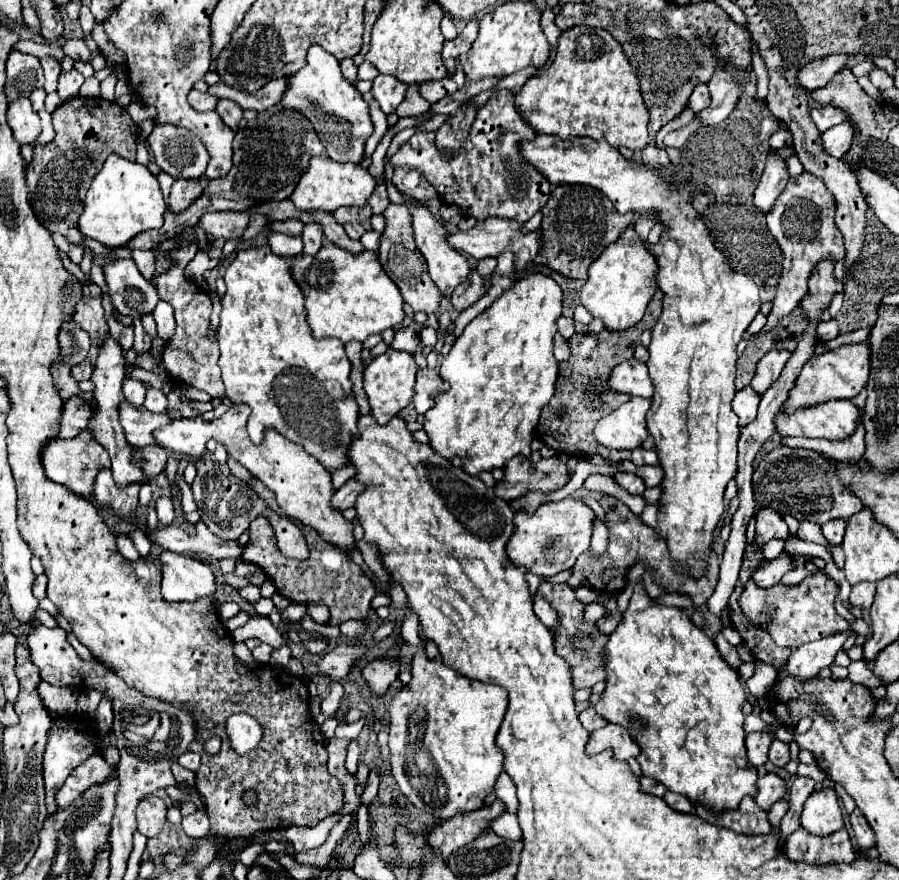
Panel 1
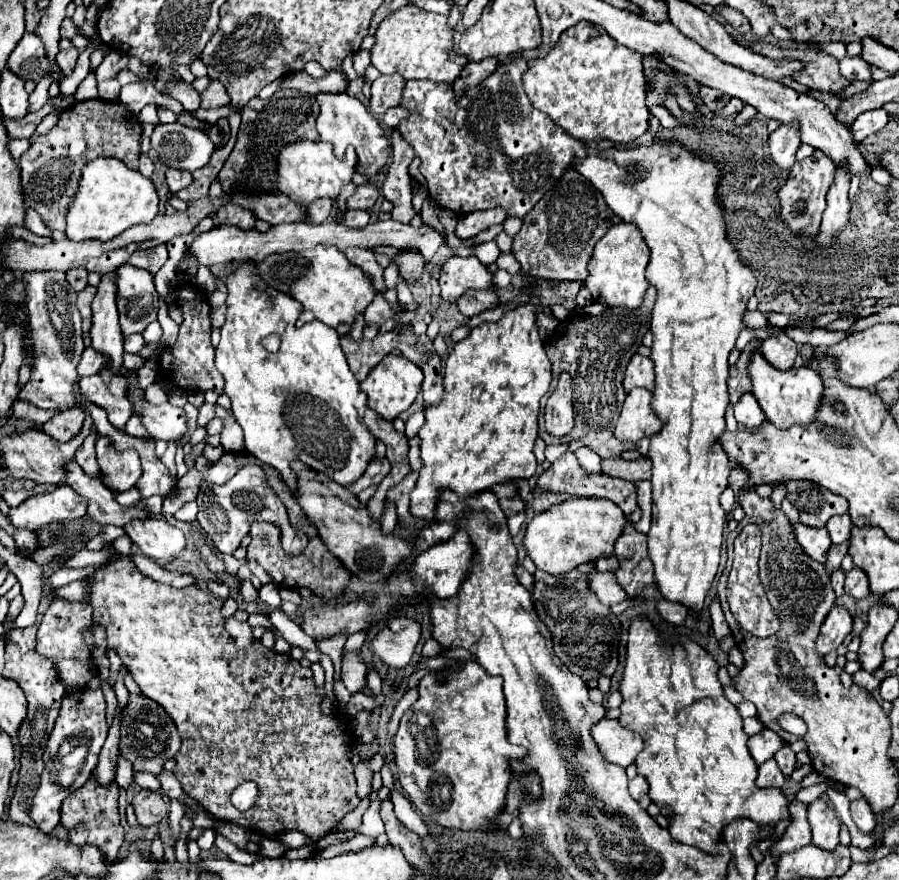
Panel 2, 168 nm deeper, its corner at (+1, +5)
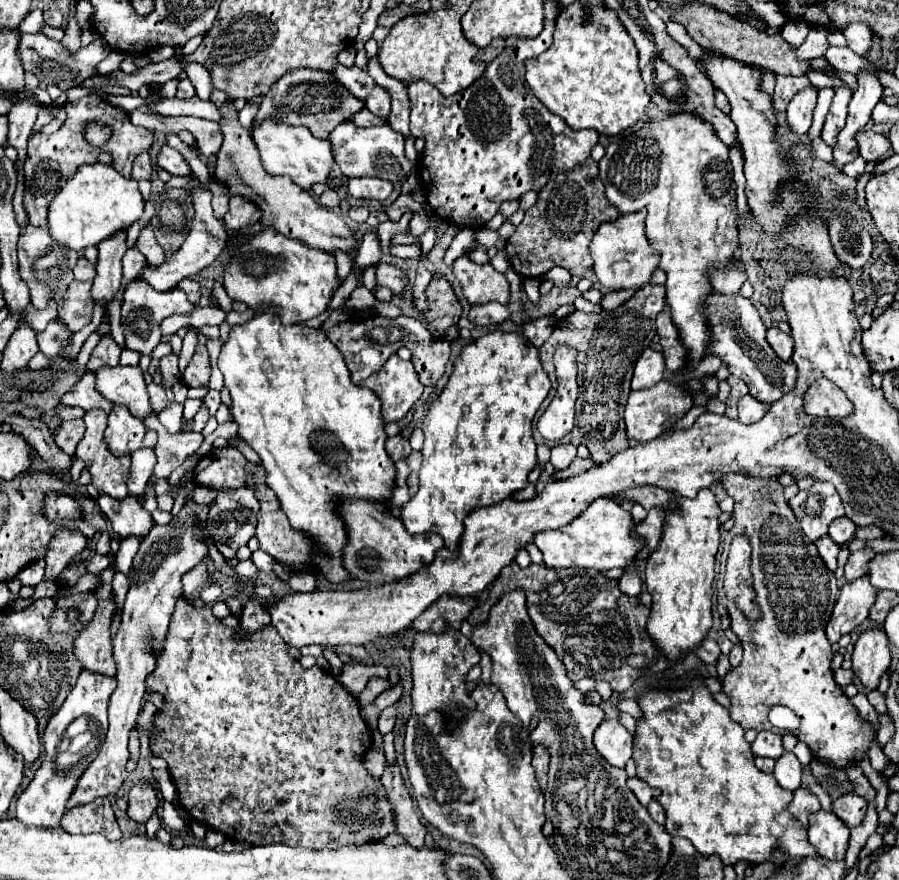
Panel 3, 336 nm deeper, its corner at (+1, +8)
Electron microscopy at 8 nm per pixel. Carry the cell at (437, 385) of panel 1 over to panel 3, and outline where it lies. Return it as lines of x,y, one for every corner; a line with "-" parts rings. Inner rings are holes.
350,316
348,320
332,326
326,332
326,336
342,352
354,384
360,384
370,374
378,372
380,366
390,356
390,352
396,352
402,346
408,346
412,350
412,362
414,362
414,366
418,370
418,378
424,386
436,386
436,382
444,374
444,366
450,358
450,344
446,340
432,340
428,328
420,320
406,318
406,316
398,316
398,318
368,316
362,320
354,320
354,316

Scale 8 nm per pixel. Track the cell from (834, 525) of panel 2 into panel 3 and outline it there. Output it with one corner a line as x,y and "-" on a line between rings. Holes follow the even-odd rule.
842,516
842,518
838,518
838,520
834,520
834,522
830,524
828,536
830,536
838,546
842,546
842,544
846,544
846,542
854,536
854,532
856,532
854,522
850,522
850,518

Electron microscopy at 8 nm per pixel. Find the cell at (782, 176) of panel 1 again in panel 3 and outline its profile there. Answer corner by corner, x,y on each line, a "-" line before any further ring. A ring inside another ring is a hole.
806,86
788,104
786,116
788,116
790,128
798,136
802,136
804,132
808,132
808,128
812,124
812,112
814,112
814,106
816,106
816,98
818,98
818,88

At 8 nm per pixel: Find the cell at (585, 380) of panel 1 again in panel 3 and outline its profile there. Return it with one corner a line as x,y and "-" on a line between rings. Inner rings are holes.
646,284
646,286
642,286
628,302
624,302
618,310
614,310
614,312
600,312
600,314
584,314
584,312
580,312
580,310
576,310
574,314
570,314
570,316
566,316
566,318
562,318
562,320
558,320
556,322
556,328
554,328
554,332
552,332
552,336
542,344
542,348
540,348
540,362
544,364
544,368
546,368
546,364
550,364
552,362
552,356
554,356
554,350
556,350
556,346
560,346
560,344
566,344
566,346
572,346
574,350
578,350
578,384
580,384
580,396
578,396
578,410
576,410
576,424
574,424
574,430
562,440
562,442
574,442
572,438
574,436
582,436
584,438
584,446
588,446
588,450
590,450
590,454
592,454
592,458
596,460
596,462
606,462
606,460
610,460
612,456
616,456
618,452
622,452
622,450
626,450
628,448
628,438
626,438
626,430
624,430
624,404
626,404
626,398
628,398
628,394
630,394
630,378
632,378
632,370
634,370
634,362
638,360
638,354
642,354
642,350
646,350
648,346
650,346
650,342
652,342
652,338
656,336
656,326
654,326
654,322
656,322
656,316
658,316
658,312
664,308
664,304
666,304
666,290
664,290
664,286
650,286
650,284

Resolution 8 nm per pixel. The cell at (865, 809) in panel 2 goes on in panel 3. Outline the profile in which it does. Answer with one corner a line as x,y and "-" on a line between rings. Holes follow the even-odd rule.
844,794
836,800
832,800
832,812
846,822
848,828
858,826
864,820
866,814
866,800
856,794

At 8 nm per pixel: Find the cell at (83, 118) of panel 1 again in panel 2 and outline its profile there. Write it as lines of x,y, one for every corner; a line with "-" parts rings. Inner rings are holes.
88,99
78,101
68,107
58,123
46,135
34,133
32,145
20,157
22,169
22,193
28,207
36,209
46,225
52,229
66,229
66,209
70,209
70,201
74,193
78,193
78,181
82,179
82,169
88,161
96,157
118,157
138,169
140,157
140,137
142,125
140,119
128,111
122,103
104,101
104,99

